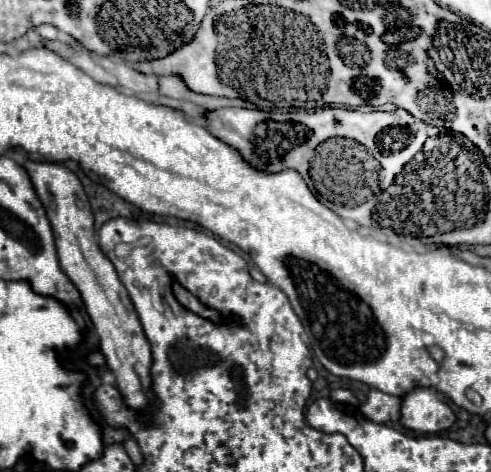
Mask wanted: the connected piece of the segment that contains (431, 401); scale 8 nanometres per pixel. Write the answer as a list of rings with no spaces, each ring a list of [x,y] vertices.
[[[415,387],[401,399],[399,423],[405,429],[417,433],[439,433],[455,423],[453,409],[439,399],[439,391],[433,387]]]

